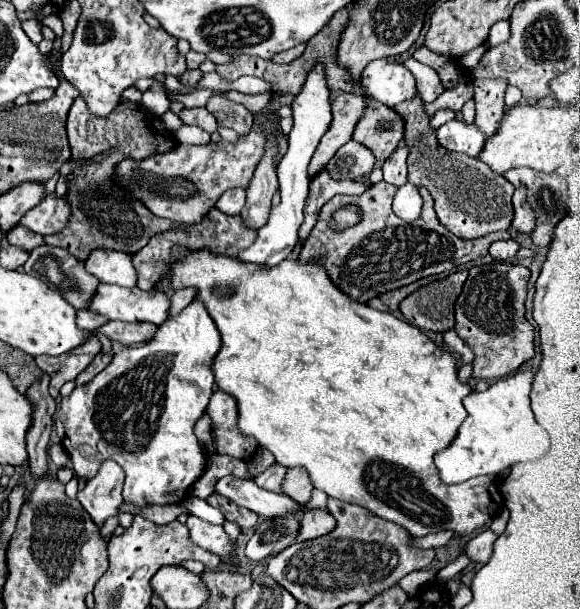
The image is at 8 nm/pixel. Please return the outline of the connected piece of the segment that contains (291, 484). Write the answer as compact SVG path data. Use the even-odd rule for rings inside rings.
M291 468L287 470L283 490L287 492L287 496L295 498L299 504L305 504L311 498L311 492L315 490L315 486L311 484L311 478L305 468Z

